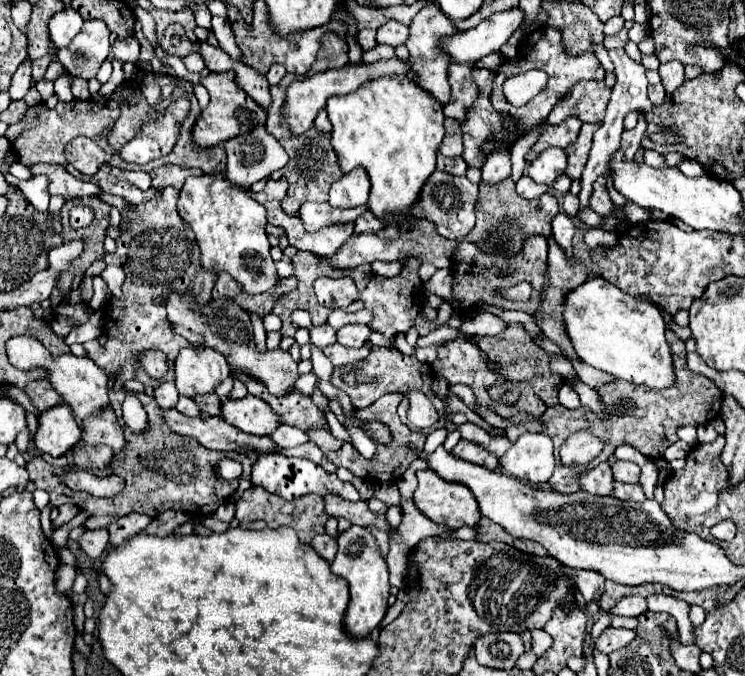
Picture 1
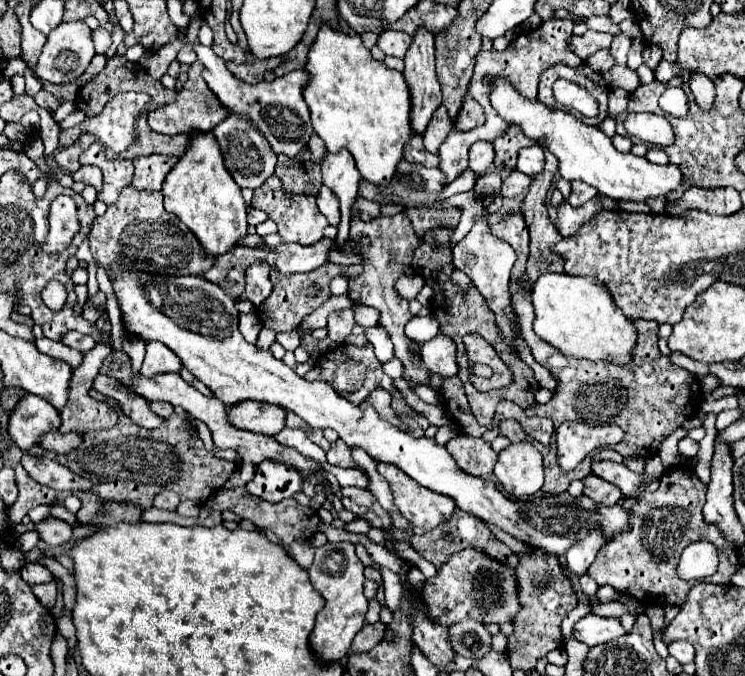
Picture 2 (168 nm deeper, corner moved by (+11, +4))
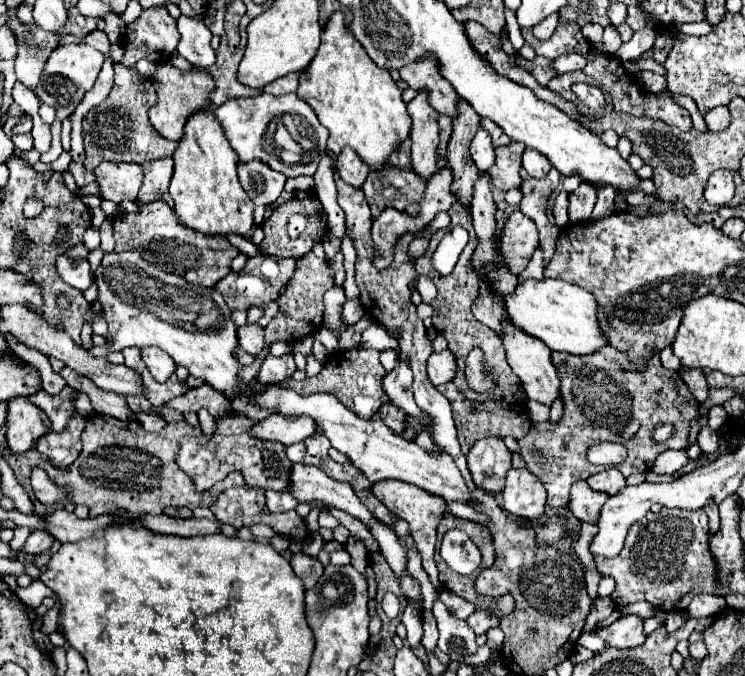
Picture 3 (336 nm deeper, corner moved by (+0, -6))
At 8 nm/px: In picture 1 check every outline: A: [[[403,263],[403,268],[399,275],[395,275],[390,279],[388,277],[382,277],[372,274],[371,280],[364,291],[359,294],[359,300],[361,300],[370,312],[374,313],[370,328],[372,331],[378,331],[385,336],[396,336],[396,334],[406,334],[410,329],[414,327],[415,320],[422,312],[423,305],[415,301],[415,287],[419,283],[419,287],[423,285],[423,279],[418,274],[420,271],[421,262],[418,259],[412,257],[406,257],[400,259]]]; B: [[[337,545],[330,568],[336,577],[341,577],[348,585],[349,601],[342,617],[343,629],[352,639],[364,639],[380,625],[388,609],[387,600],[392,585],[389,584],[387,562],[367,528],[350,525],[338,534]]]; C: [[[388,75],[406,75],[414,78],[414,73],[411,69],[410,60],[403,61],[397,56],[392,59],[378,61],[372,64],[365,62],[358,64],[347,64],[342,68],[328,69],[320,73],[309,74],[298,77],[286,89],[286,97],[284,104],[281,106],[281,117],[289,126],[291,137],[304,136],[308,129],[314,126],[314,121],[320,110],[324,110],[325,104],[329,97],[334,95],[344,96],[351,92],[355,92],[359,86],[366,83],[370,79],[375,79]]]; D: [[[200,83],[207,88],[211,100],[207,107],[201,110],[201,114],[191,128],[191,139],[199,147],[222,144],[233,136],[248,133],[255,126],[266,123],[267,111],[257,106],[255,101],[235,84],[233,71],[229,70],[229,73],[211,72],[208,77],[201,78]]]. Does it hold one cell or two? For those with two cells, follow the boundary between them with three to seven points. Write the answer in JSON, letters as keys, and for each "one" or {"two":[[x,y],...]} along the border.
{"A":"one","B":"one","C":"one","D":"one"}

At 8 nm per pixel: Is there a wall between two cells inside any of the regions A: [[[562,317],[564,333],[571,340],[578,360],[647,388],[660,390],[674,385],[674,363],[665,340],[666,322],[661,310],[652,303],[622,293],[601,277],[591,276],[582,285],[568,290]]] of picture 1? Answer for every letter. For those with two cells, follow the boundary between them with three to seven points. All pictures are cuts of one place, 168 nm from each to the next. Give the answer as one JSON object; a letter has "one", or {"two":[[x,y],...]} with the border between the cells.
{"A":"one"}

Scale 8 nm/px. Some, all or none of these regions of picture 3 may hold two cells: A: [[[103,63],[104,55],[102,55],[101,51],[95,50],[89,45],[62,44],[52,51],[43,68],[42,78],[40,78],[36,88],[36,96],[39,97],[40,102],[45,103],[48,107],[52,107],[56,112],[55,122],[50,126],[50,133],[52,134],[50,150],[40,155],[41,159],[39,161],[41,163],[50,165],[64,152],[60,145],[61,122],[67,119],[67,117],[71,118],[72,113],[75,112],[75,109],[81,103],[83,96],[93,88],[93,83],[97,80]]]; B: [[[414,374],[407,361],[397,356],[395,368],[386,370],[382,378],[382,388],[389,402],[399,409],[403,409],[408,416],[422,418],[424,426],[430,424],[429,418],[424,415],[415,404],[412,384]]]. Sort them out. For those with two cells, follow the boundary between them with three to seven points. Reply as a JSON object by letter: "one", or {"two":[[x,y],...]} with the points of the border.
{"A":"one","B":"one"}

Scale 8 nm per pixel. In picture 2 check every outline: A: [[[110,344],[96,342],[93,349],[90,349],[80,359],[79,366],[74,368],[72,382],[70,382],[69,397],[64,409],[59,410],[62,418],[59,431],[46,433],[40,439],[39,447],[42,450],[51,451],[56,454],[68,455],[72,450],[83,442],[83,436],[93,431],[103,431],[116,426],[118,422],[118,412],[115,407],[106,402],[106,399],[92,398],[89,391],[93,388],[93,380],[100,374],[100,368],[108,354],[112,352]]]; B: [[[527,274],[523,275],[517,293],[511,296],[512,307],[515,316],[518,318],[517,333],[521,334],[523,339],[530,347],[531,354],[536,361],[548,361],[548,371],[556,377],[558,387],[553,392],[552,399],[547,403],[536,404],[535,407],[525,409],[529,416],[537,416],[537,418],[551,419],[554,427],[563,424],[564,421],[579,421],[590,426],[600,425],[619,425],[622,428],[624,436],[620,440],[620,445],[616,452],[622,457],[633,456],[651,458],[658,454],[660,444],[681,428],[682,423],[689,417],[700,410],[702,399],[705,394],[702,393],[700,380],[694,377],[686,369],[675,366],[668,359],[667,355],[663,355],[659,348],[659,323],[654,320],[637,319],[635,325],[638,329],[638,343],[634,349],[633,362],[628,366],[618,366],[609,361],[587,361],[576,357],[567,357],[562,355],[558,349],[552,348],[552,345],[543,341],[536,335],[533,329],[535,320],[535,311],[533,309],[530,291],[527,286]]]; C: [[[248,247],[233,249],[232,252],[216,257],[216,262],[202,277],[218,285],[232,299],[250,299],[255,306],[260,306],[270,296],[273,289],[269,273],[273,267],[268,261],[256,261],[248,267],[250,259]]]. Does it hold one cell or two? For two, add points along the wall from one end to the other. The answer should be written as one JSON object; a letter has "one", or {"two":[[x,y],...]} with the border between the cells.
{"A":{"two":[[59,432],[75,431],[83,435]]},"B":"one","C":{"two":[[248,267],[244,270],[244,287],[240,293],[241,295]]}}

